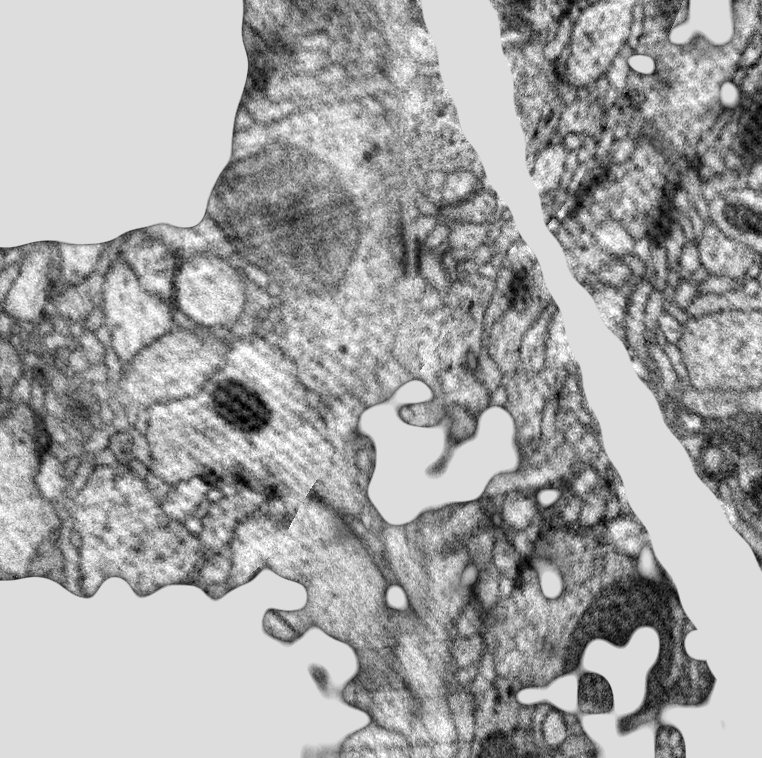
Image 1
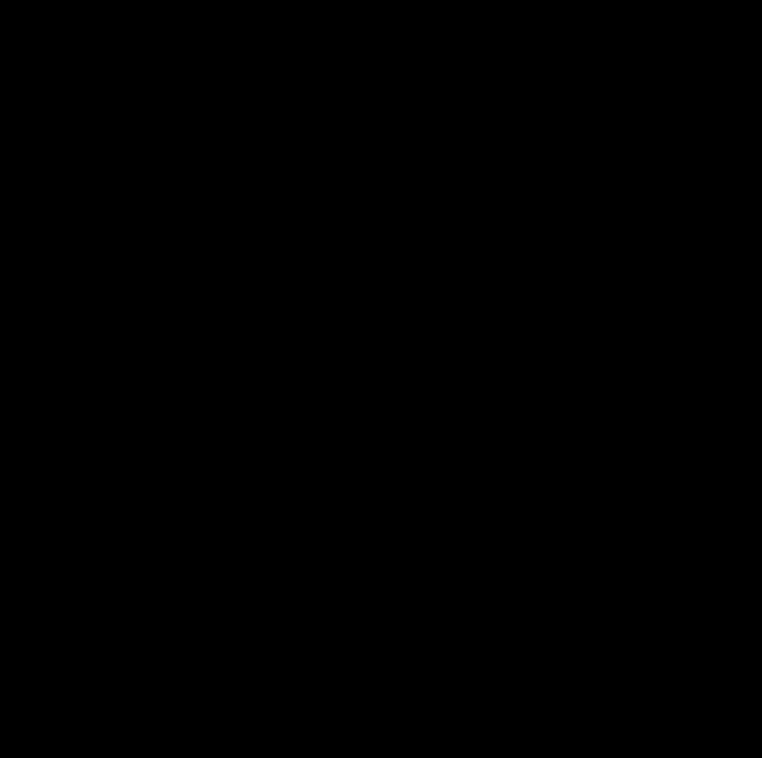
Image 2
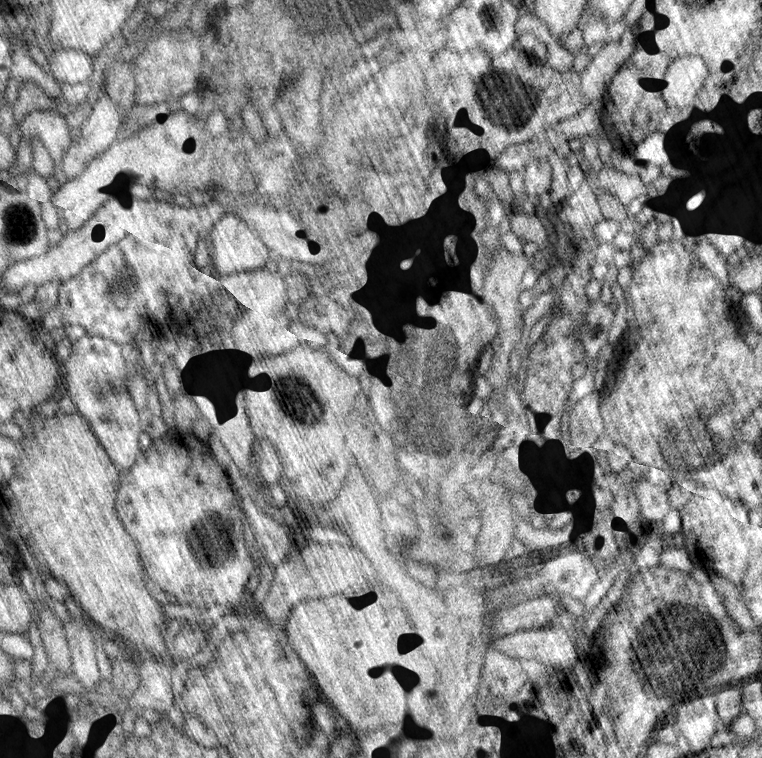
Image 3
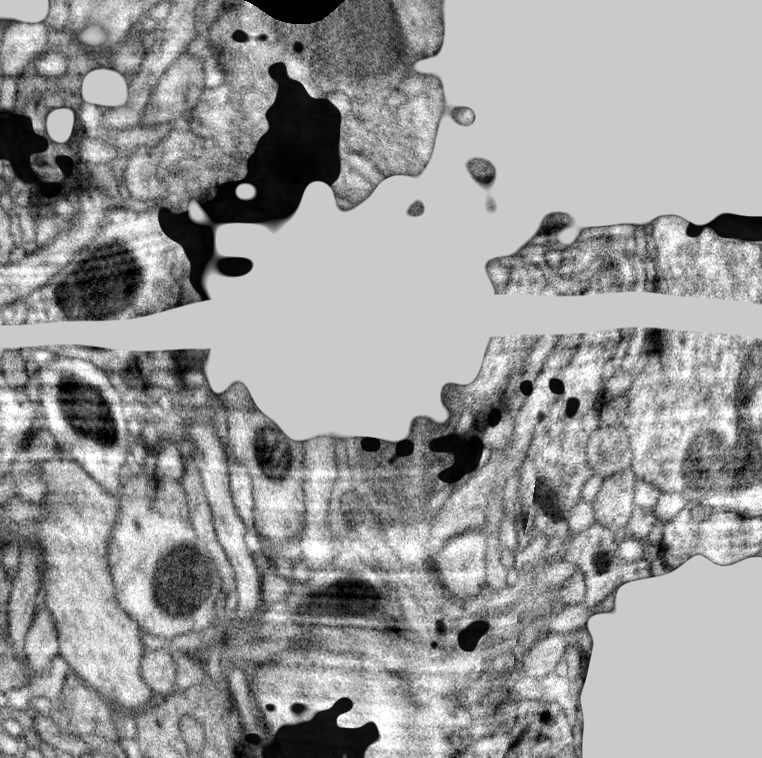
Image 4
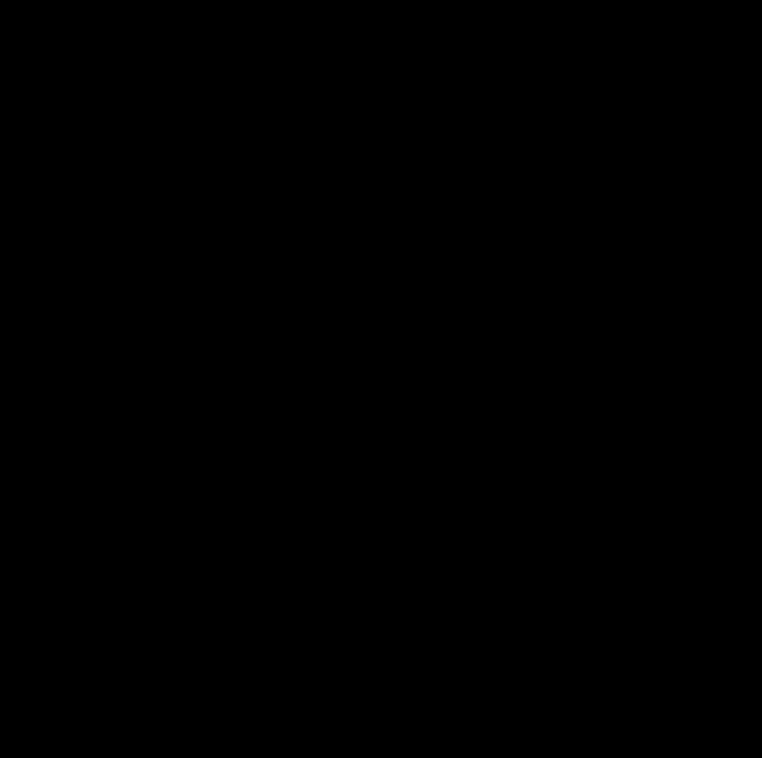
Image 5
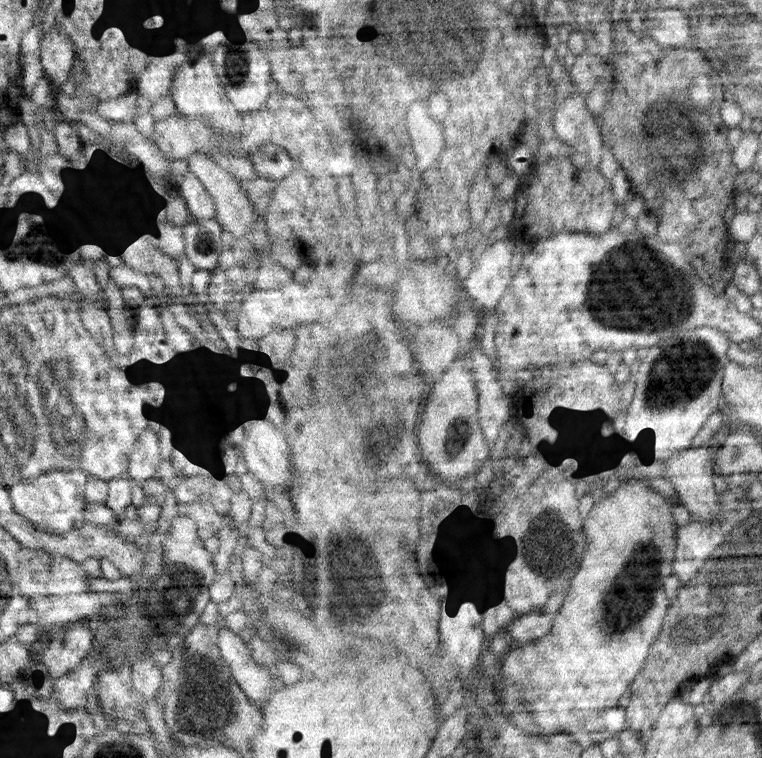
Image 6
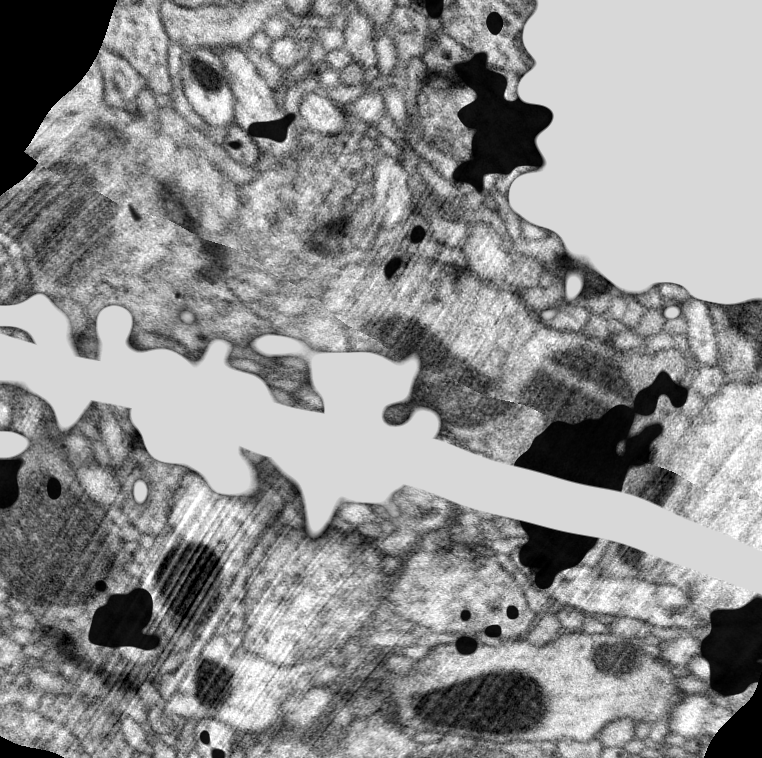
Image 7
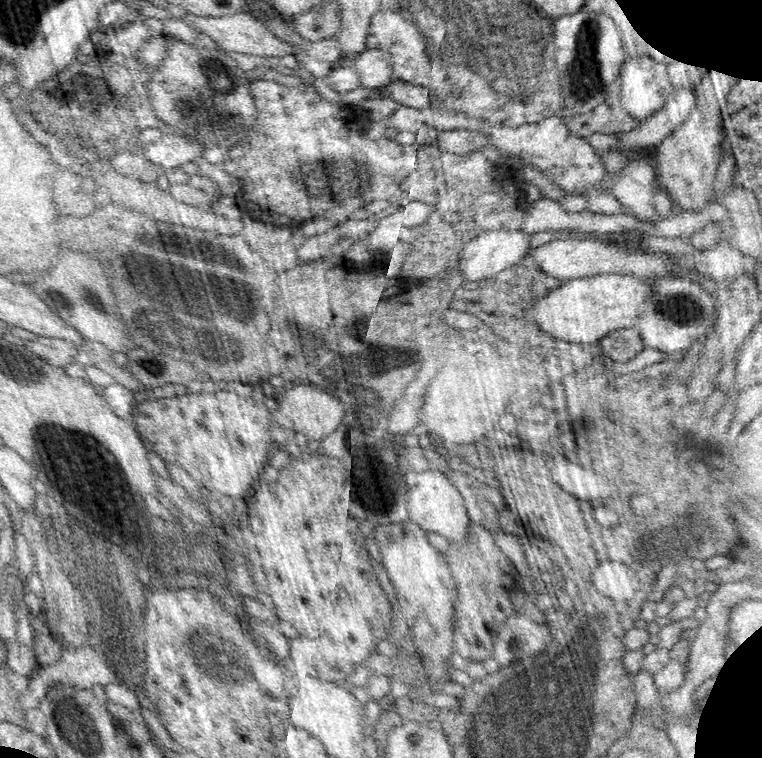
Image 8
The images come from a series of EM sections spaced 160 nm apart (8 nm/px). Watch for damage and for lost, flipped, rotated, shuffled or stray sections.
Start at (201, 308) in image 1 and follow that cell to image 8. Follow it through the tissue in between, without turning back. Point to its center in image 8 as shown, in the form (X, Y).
(429, 499)

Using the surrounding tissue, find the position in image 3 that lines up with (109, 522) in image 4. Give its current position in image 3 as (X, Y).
(131, 495)

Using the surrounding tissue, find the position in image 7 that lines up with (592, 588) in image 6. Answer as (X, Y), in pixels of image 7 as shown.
(482, 672)

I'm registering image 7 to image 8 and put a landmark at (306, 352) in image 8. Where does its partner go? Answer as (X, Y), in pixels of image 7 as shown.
(479, 408)

